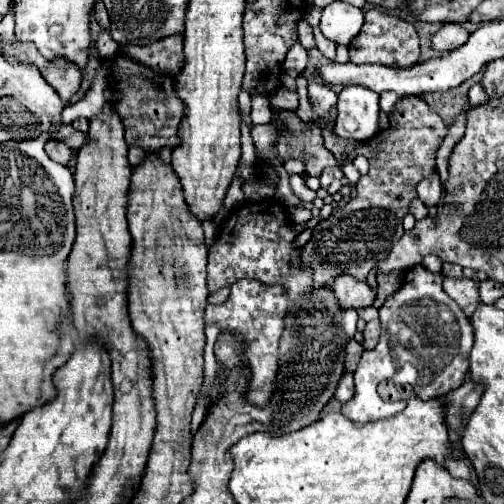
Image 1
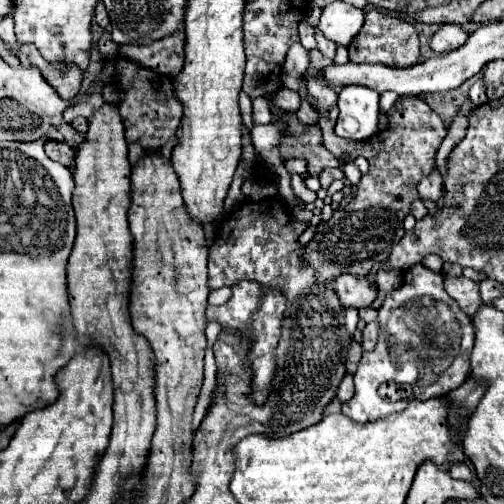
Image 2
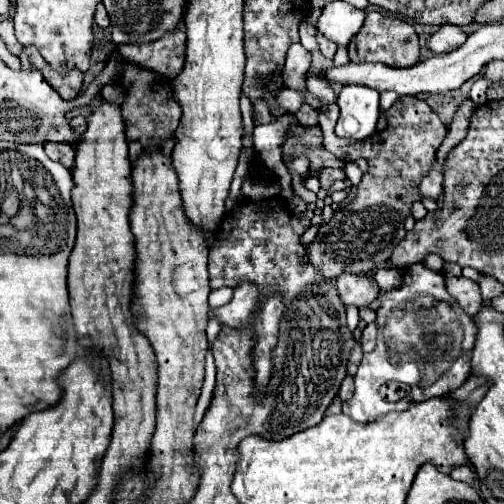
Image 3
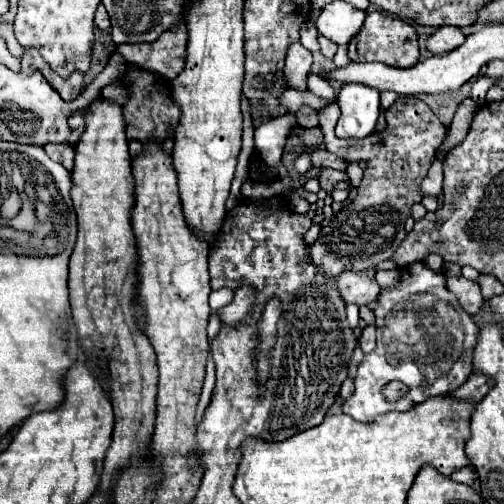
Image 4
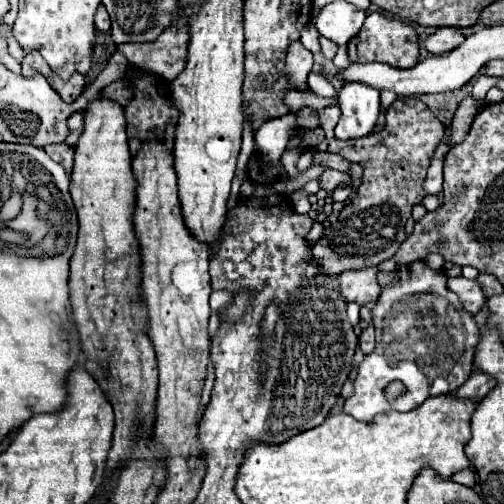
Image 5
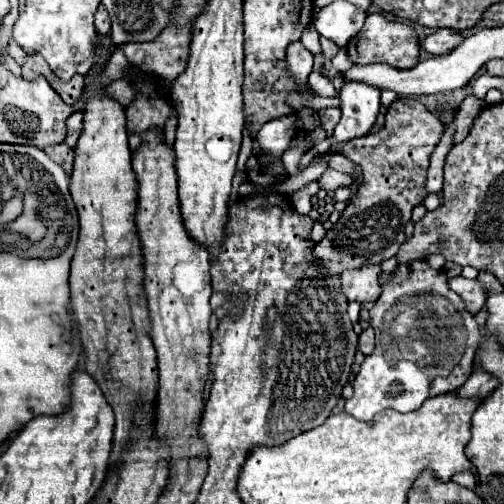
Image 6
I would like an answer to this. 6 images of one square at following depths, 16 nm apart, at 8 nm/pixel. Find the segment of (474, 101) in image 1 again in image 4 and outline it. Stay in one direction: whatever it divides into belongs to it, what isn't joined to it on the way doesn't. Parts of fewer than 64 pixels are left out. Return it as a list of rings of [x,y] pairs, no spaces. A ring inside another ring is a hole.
[[[478,76],[478,80],[474,82],[474,86],[472,86],[472,98],[474,100],[478,100],[478,102],[484,102],[484,98],[486,98],[486,92],[488,92],[488,88],[490,86],[494,86],[494,80],[492,78],[488,78],[488,76]]]

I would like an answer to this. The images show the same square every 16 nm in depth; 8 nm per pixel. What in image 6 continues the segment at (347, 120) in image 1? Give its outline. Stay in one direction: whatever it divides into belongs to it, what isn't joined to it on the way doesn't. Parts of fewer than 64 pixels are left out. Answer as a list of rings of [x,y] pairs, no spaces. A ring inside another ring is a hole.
[[[346,80],[342,90],[338,92],[338,98],[342,100],[342,118],[338,126],[334,128],[330,138],[317,143],[302,156],[298,165],[299,170],[309,166],[316,154],[327,152],[332,142],[346,142],[346,140],[364,136],[372,130],[380,110],[378,88],[364,82]]]

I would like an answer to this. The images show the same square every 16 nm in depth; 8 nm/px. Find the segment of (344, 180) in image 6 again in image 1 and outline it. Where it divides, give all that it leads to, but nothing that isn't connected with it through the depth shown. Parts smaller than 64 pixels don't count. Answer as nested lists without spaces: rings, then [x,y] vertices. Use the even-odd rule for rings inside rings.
[[[326,168],[326,170],[320,174],[321,187],[327,189],[330,184],[332,184],[332,180],[336,180],[336,178],[344,178],[342,170],[340,170],[340,168]]]

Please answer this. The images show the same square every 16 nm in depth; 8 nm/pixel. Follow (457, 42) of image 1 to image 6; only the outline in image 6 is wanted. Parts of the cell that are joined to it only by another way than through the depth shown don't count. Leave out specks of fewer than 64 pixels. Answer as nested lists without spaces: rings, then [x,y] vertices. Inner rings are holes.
[[[436,30],[434,34],[426,36],[422,42],[422,48],[432,56],[442,56],[444,52],[454,50],[462,42],[462,36],[456,30]]]

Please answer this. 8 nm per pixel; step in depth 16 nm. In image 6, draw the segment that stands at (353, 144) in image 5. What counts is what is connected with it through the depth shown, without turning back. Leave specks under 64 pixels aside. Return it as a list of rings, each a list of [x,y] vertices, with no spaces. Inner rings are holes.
[[[398,98],[388,108],[382,130],[330,146],[330,150],[359,165],[364,174],[364,184],[358,194],[350,200],[334,228],[328,230],[326,238],[316,244],[316,258],[322,260],[330,272],[380,264],[398,252],[400,244],[406,240],[404,226],[412,216],[412,208],[422,204],[428,196],[428,192],[424,192],[424,176],[442,128],[438,116],[428,112],[420,102]],[[336,107],[326,108],[320,110],[318,114],[322,128],[325,130],[327,138],[329,138],[332,136],[333,129],[337,125],[337,122],[340,120],[341,110]]]

